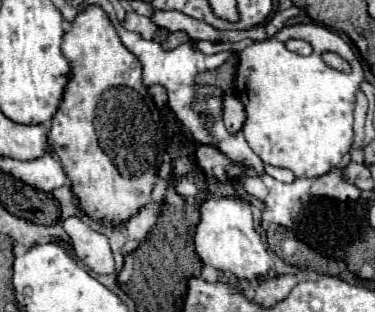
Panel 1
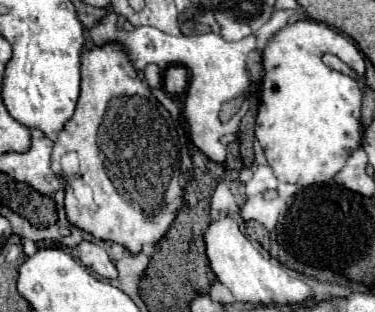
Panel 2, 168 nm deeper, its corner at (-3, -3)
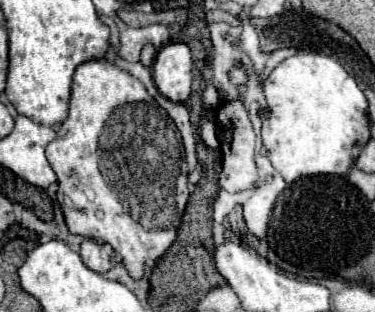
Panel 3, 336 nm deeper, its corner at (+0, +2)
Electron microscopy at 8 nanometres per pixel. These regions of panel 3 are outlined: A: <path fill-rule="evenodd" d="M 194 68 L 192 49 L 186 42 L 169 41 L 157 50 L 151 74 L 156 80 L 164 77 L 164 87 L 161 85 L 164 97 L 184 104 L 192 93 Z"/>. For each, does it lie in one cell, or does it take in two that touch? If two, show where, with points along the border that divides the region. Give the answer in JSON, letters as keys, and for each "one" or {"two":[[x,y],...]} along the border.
{"A":"one"}

